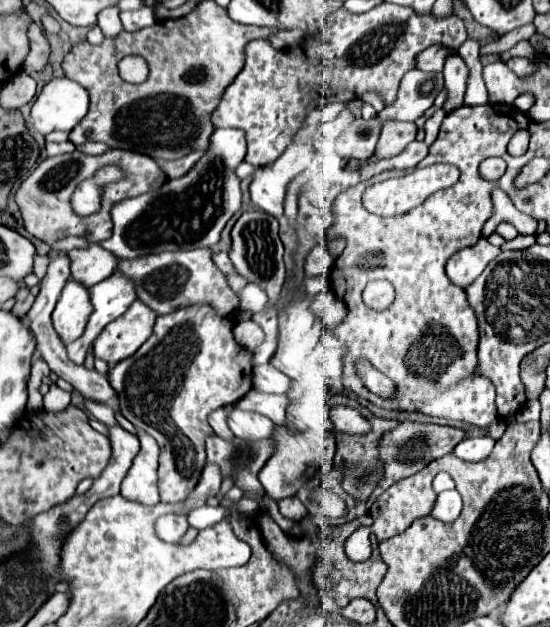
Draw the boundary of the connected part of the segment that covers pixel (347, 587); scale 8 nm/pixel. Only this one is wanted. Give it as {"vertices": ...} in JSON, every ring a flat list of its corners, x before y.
{"vertices":[[363,516,363,518,355,518,355,520,351,520,351,522,345,522,345,524,341,524,341,526,333,526,331,532,329,532,329,536,325,538,325,544,323,544,321,550,319,550,319,556,323,558,323,564,325,564,325,572,327,572,329,578,331,578,331,582,329,582,329,586,327,586,327,594,337,602,339,608,345,608,345,606,347,606,353,598,357,598,357,596,363,596,363,598,371,600,371,602,377,606,375,590,377,590,377,586,381,584,381,580,383,580,385,572,387,572,387,566,383,564,383,560,381,560,381,556,379,556,377,538,371,534,371,548,373,548,373,552,371,552,371,558,365,560,365,562,353,562,353,560,349,560,347,554,345,554,345,548,343,548,345,542,339,540,339,534,343,534,343,532,351,532,351,534,353,534,359,526,371,526,371,524,373,524,373,518,371,518,371,516]]}

